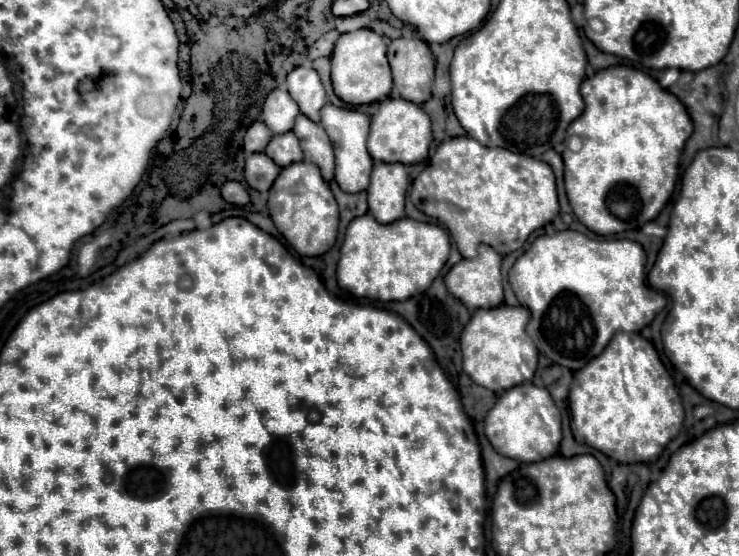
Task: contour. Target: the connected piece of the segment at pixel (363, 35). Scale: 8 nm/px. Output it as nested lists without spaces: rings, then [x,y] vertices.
[[[360,28],[354,32],[340,34],[332,52],[332,86],[340,100],[346,104],[370,104],[390,96],[392,74],[386,60],[388,40],[370,28]]]

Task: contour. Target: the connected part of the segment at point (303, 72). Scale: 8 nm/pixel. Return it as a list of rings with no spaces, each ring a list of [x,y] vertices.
[[[310,64],[296,66],[286,78],[286,88],[298,102],[300,112],[310,116],[310,120],[320,122],[320,110],[326,104],[326,92],[318,72]]]

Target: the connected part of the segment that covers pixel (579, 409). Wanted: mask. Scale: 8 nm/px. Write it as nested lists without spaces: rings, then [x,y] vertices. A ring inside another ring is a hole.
[[[616,332],[600,356],[590,360],[584,368],[572,372],[573,382],[568,400],[570,426],[576,441],[592,446],[622,464],[636,464],[654,460],[666,448],[666,444],[678,436],[684,422],[680,394],[672,382],[672,376],[660,362],[658,352],[642,334]]]

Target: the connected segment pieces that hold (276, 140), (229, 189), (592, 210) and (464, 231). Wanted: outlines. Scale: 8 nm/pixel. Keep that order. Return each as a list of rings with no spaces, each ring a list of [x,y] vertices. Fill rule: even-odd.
[[[294,132],[274,134],[264,152],[278,166],[286,166],[286,164],[294,164],[294,162],[302,160],[302,150],[300,150],[300,144],[298,144],[298,138],[294,136]]]
[[[224,182],[222,188],[220,188],[220,192],[222,192],[222,198],[224,198],[226,202],[236,204],[236,206],[244,206],[244,204],[248,204],[248,200],[250,200],[248,192],[242,188],[240,182]]]
[[[618,64],[598,70],[582,82],[580,92],[586,108],[568,126],[562,152],[566,166],[564,184],[570,206],[588,230],[602,236],[640,228],[660,214],[674,192],[679,177],[680,152],[692,134],[692,120],[684,104],[672,92],[662,88],[652,76],[632,66]]]
[[[470,136],[448,138],[436,148],[430,164],[414,178],[410,188],[410,200],[418,210],[440,220],[450,230],[464,258],[474,258],[480,244],[492,246],[502,256],[510,254],[522,248],[534,230],[552,222],[554,216],[560,212],[556,178],[550,164],[526,154],[514,154],[506,148],[482,146]]]

